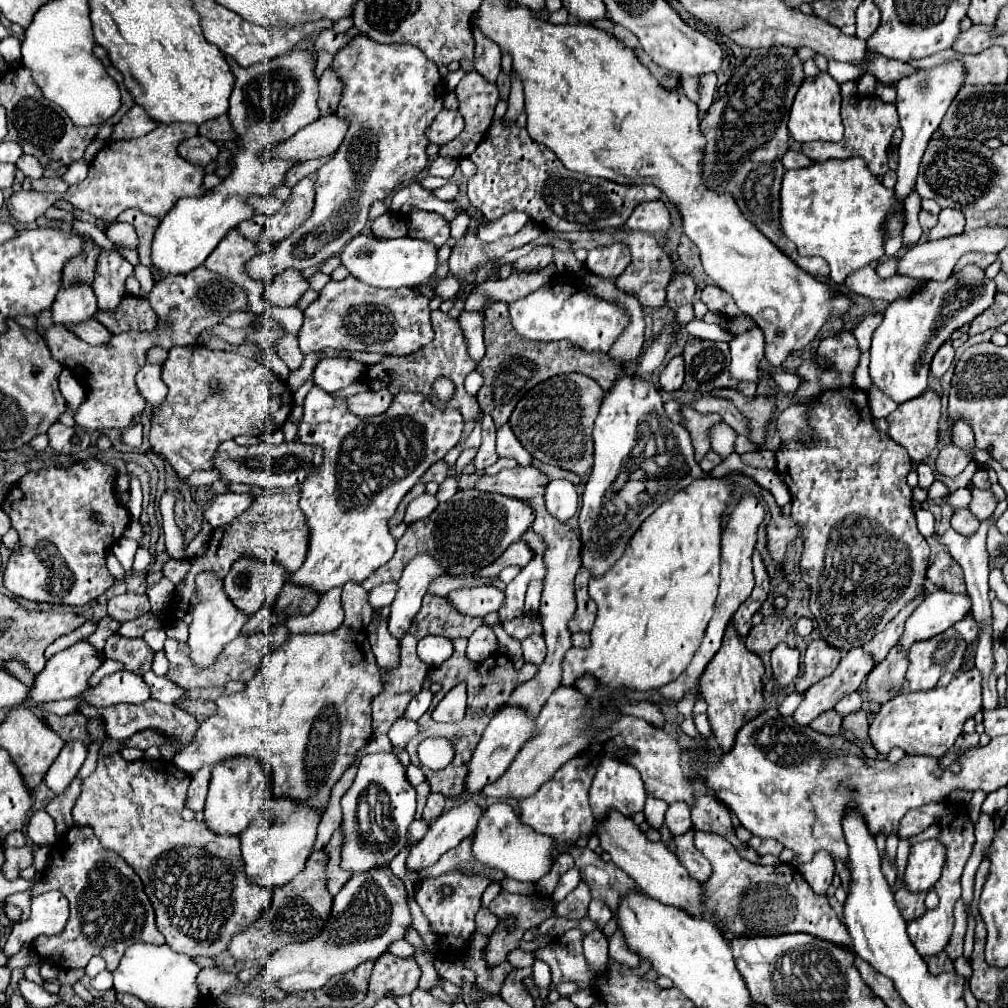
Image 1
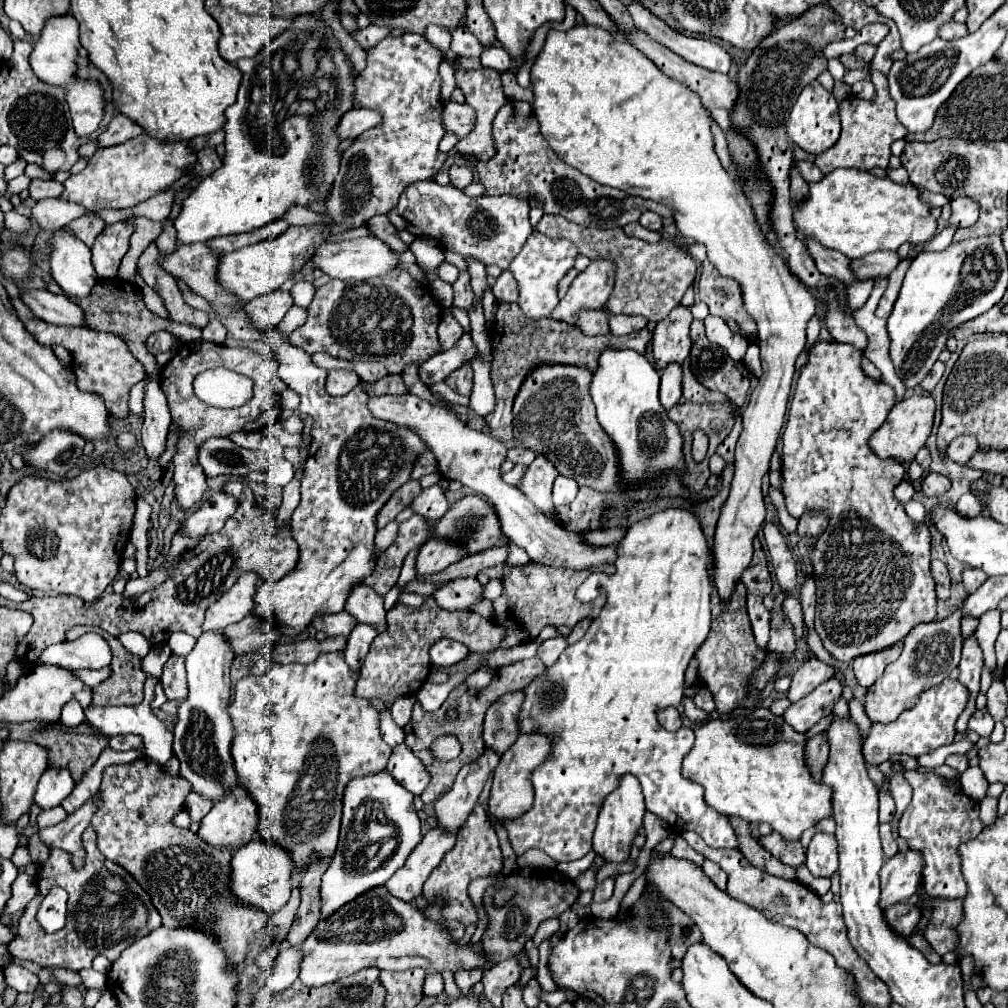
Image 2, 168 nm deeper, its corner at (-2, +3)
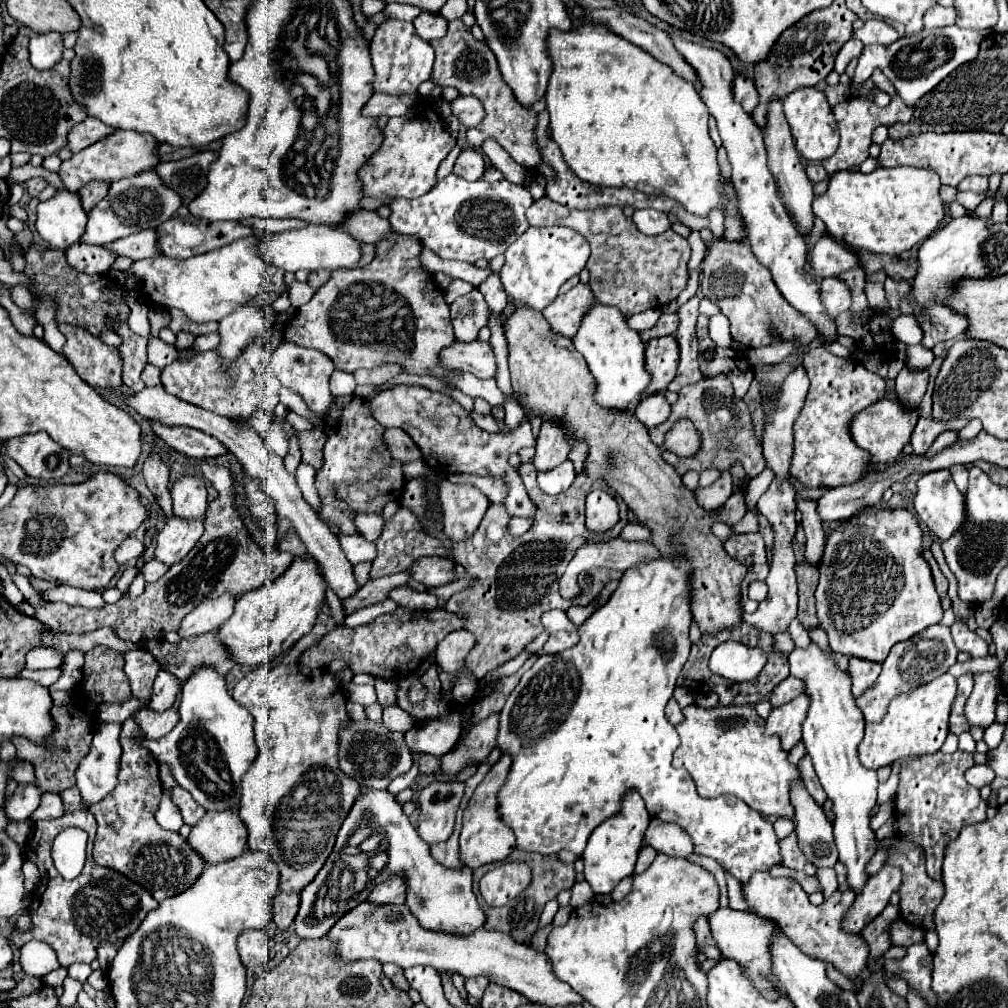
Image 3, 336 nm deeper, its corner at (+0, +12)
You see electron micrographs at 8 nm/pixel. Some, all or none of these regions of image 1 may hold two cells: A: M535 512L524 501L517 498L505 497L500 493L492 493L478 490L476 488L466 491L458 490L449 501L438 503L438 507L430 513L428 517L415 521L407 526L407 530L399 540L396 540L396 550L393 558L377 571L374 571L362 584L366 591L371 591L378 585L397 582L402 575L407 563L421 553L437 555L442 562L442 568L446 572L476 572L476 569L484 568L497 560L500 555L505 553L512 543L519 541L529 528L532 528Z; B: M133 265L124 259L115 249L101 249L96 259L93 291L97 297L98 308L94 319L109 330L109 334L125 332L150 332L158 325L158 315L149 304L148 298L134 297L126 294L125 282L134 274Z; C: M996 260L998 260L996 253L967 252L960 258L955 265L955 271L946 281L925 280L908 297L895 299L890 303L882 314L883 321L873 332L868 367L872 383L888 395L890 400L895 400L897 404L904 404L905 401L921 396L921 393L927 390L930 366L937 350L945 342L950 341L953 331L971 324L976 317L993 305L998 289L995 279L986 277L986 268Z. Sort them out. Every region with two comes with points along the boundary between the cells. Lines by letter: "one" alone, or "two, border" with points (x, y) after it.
A: one
B: two, border (125, 293), (117, 306), (111, 311), (103, 311), (98, 308)
C: two, border (985, 268), (974, 262), (968, 262), (958, 271), (955, 271)

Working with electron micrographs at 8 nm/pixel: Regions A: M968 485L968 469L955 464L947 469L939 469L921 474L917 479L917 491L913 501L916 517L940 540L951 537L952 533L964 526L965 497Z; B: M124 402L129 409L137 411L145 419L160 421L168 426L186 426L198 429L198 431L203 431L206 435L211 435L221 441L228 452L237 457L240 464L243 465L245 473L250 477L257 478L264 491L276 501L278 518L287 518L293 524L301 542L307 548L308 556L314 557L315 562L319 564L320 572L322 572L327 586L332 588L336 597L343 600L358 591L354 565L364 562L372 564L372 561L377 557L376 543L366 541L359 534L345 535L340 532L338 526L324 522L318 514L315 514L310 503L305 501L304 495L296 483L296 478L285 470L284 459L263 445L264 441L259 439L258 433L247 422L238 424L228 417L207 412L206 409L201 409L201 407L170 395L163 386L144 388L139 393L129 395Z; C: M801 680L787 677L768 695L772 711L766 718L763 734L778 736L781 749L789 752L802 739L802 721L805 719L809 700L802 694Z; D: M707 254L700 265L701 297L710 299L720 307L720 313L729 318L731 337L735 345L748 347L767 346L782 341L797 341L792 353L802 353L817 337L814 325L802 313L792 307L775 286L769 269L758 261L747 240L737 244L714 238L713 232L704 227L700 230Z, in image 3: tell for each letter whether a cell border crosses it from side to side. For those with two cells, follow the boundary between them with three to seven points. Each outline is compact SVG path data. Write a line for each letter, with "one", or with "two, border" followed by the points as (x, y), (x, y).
A: two, border (948, 470), (956, 488), (963, 494)
B: two, border (326, 522), (325, 524), (338, 541), (342, 552), (353, 566)
C: two, border (801, 694), (799, 693), (781, 706), (772, 708)
D: one

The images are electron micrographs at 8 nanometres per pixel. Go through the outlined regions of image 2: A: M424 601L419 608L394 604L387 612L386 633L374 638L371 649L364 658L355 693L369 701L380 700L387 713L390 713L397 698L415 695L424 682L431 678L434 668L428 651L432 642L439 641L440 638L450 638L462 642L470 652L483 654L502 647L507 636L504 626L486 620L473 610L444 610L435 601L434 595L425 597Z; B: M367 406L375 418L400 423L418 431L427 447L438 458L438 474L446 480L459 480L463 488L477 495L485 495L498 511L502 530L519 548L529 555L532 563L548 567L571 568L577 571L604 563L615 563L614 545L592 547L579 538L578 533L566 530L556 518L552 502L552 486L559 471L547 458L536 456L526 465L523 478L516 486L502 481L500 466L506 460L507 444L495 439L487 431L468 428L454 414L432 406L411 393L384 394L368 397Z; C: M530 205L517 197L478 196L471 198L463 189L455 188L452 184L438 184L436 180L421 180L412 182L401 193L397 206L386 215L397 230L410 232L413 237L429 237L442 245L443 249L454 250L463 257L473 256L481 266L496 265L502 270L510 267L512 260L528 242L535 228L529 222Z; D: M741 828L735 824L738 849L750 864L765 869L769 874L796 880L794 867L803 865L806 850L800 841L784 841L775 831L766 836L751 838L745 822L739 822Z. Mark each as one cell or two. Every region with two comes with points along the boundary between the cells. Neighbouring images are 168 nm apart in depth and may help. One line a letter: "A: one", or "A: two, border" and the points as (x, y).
A: one
B: two, border (515, 487), (536, 509), (539, 509), (551, 520), (560, 524)
C: one
D: two, border (756, 839), (768, 853), (793, 867)

